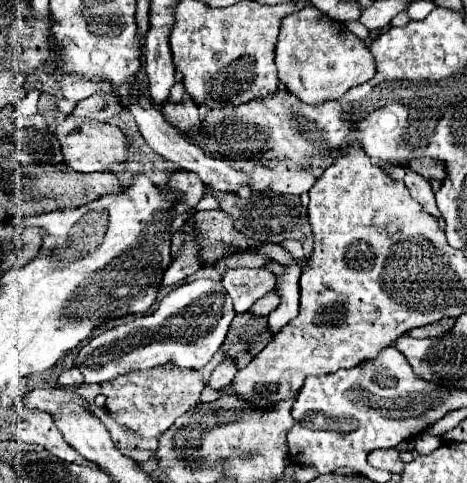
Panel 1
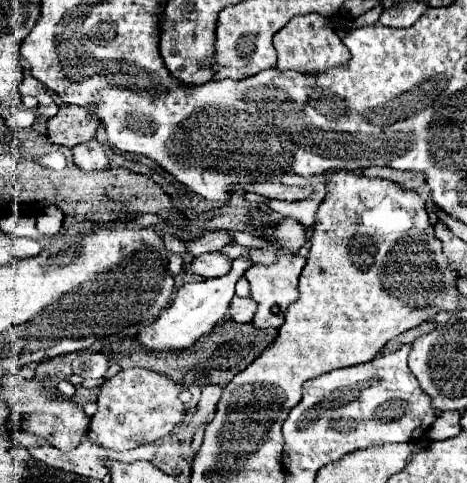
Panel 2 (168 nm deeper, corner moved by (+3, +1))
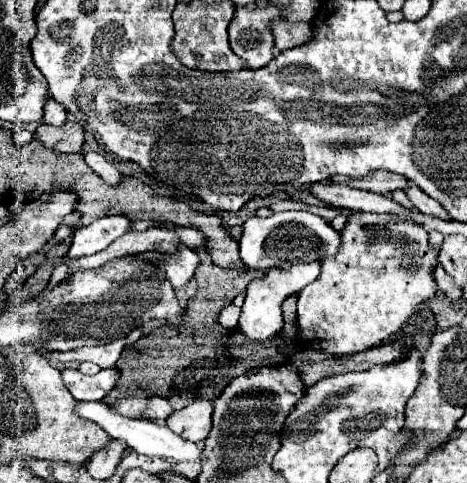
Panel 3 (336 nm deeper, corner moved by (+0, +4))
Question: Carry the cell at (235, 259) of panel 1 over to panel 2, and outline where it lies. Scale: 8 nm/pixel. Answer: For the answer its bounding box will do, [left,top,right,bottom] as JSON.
[182,251,232,279]

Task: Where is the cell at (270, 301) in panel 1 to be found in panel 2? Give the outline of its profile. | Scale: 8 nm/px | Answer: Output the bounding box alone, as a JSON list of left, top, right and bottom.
[230,297,256,323]

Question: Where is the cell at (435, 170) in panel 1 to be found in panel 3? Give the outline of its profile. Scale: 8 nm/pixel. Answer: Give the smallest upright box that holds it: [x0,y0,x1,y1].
[331,170,409,194]

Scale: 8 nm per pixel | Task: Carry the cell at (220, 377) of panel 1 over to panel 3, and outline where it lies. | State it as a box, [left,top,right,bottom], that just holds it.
[167,400,213,444]

